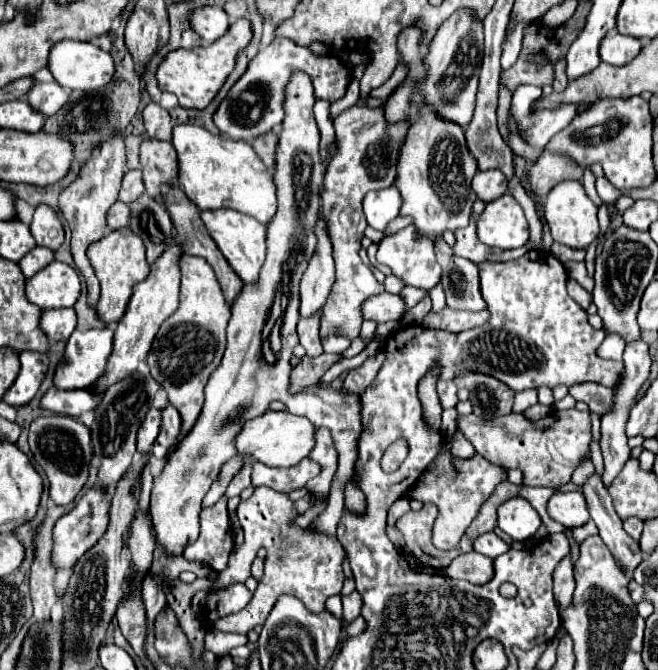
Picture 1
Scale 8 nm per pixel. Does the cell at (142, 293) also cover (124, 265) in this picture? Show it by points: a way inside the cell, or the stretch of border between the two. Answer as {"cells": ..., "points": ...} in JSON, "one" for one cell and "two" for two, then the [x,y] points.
{"cells":"two","points":[[114,325],[123,317],[123,314],[127,309],[127,304],[131,299],[133,288],[137,284],[144,282],[145,278],[149,277],[151,262]]}

